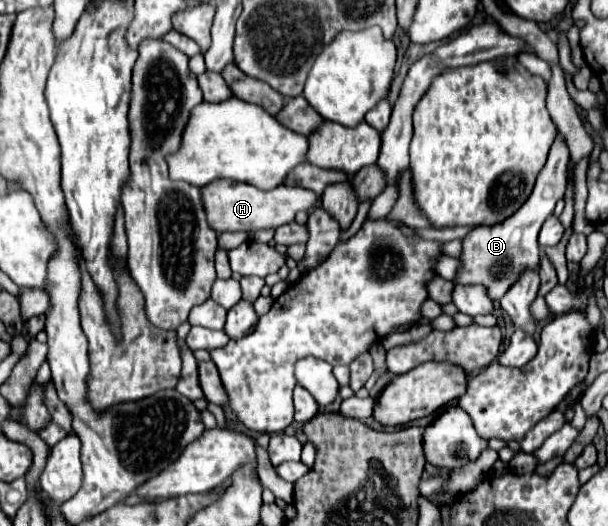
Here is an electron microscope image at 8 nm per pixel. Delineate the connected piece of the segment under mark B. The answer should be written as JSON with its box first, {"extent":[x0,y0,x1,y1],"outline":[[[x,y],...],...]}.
{"extent":[453,140,569,302],"outline":[[[555,140],[547,158],[547,164],[543,166],[541,174],[537,176],[537,184],[533,188],[533,194],[529,200],[517,210],[517,214],[509,216],[507,222],[501,222],[497,226],[477,226],[463,238],[463,252],[459,256],[459,268],[453,278],[455,284],[481,284],[487,288],[487,294],[493,302],[501,300],[509,286],[517,282],[517,278],[525,270],[537,270],[541,260],[541,248],[537,242],[539,230],[543,222],[553,214],[555,204],[563,198],[565,186],[567,186],[567,162],[569,162],[569,150],[565,140]]]}

